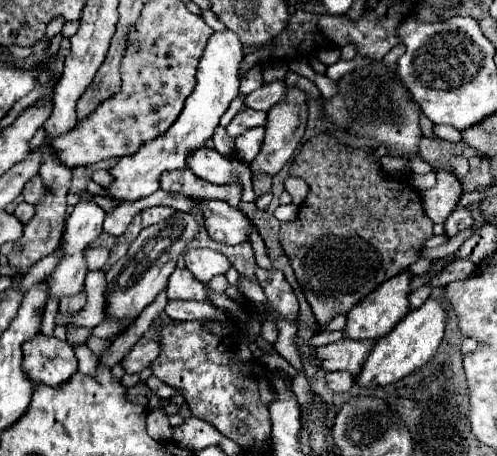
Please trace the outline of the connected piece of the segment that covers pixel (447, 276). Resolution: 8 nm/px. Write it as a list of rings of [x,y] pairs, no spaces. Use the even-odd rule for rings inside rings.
[[[458,259],[451,262],[435,278],[430,280],[427,285],[431,287],[445,287],[448,283],[460,279],[465,279],[474,273],[476,265],[468,260]]]

